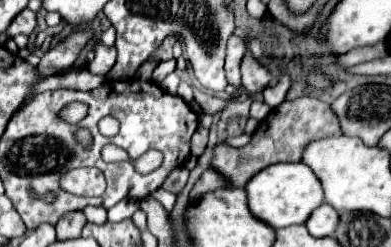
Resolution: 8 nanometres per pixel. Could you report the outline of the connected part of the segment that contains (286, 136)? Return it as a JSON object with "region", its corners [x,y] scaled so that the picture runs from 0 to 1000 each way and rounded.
{"region":[[[765,393],[754,409],[724,409],[708,441],[698,441],[657,506],[642,571],[627,595],[596,603],[596,595],[581,595],[570,579],[550,587],[545,636],[540,636],[540,676],[555,684],[586,733],[591,757],[627,757],[627,741],[683,668],[760,660],[770,644],[780,587],[806,571],[806,563],[826,563],[831,522],[836,522],[836,555],[872,547],[867,482],[836,417],[801,401],[801,393]]]}

